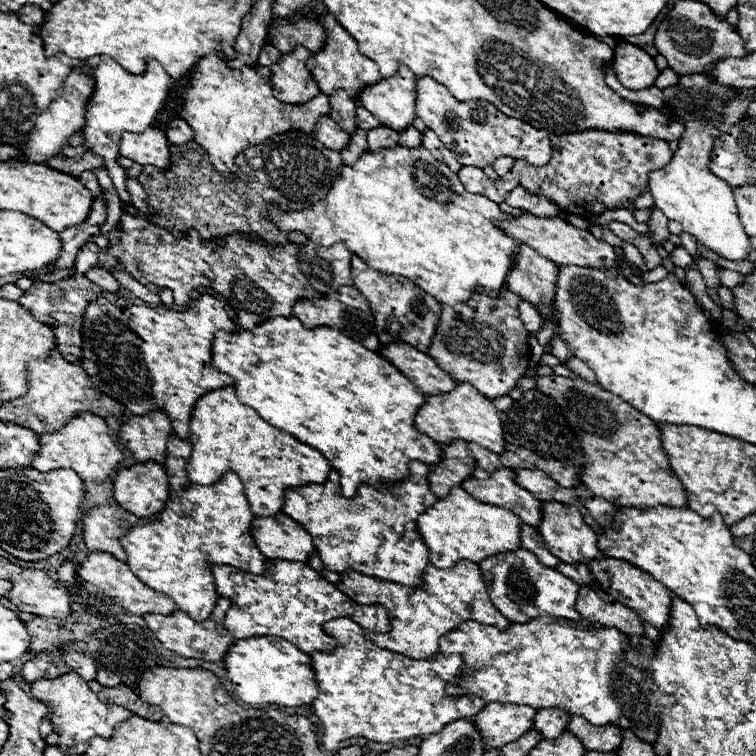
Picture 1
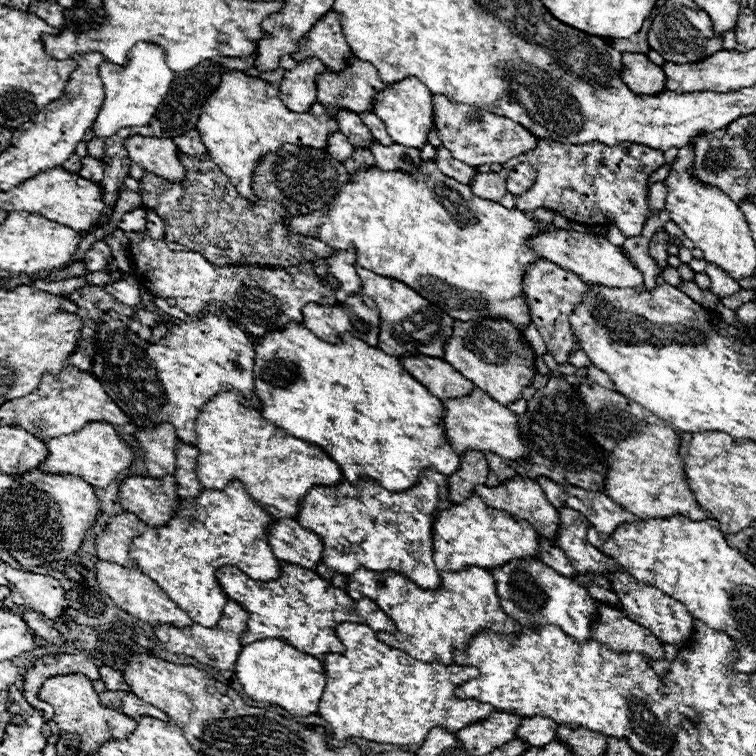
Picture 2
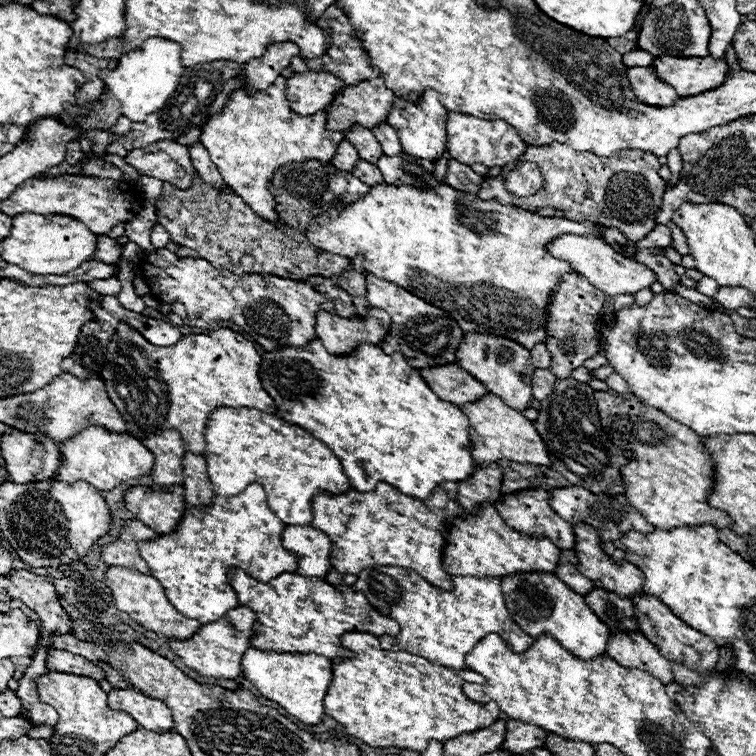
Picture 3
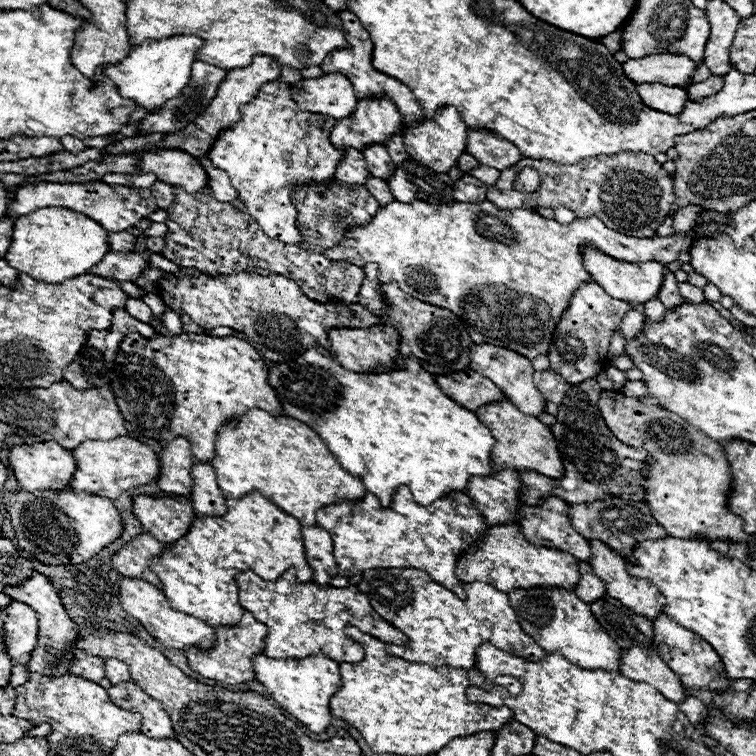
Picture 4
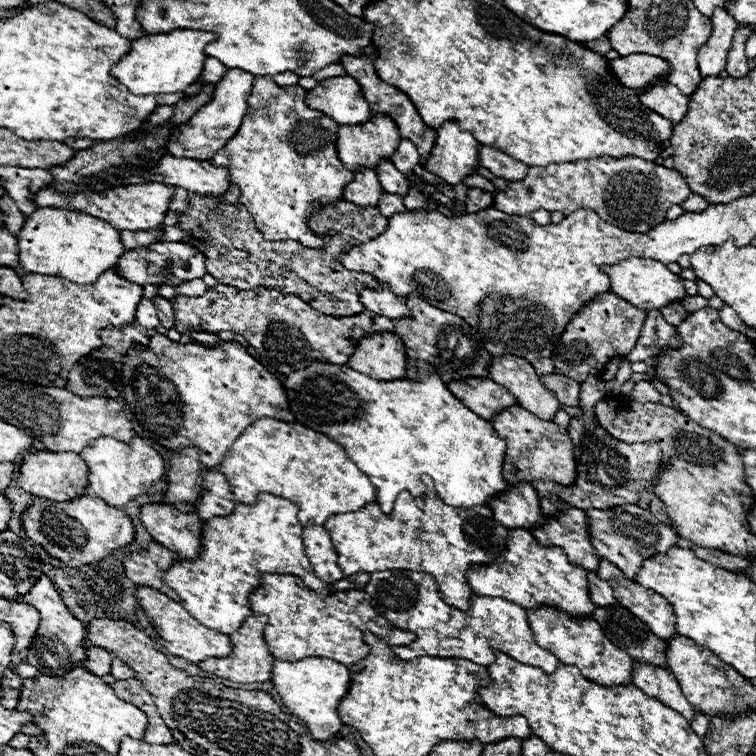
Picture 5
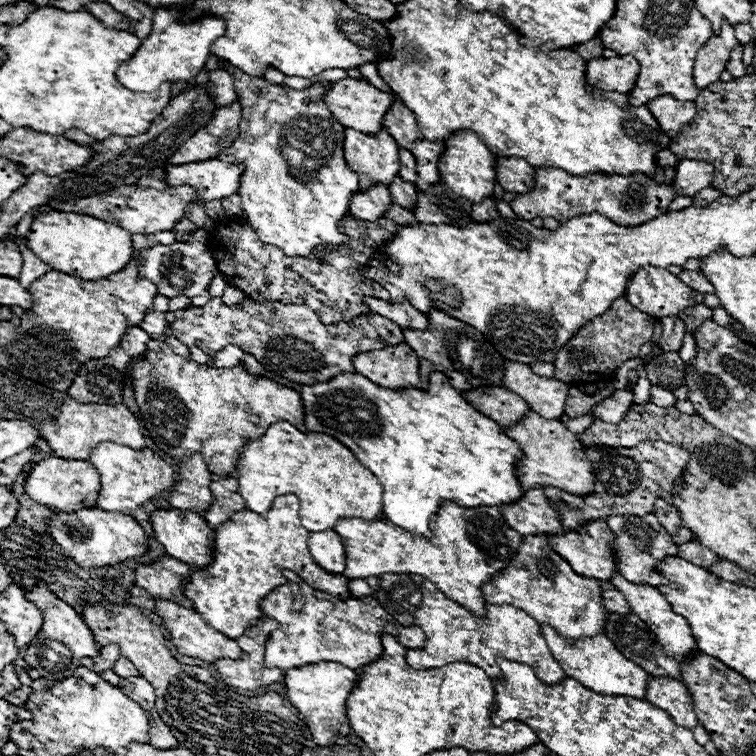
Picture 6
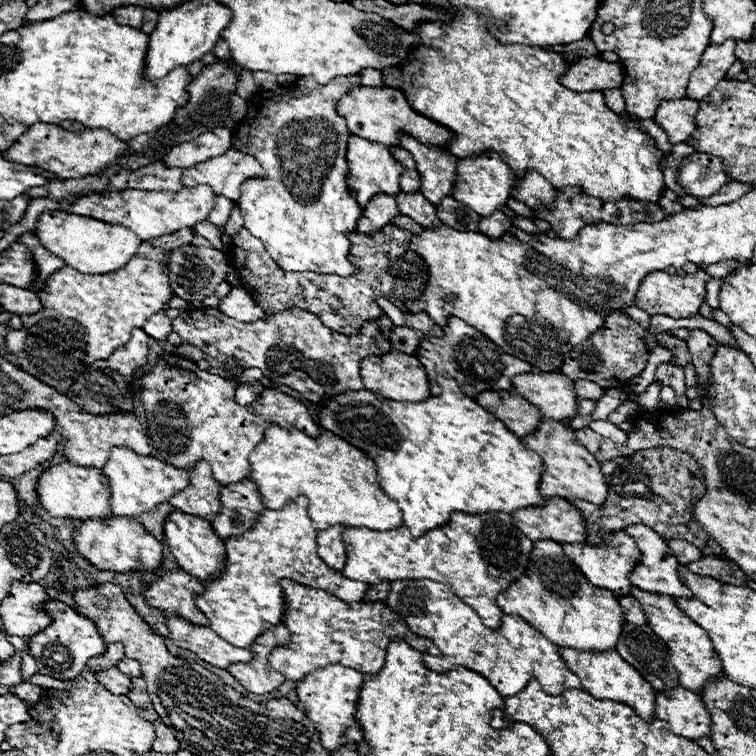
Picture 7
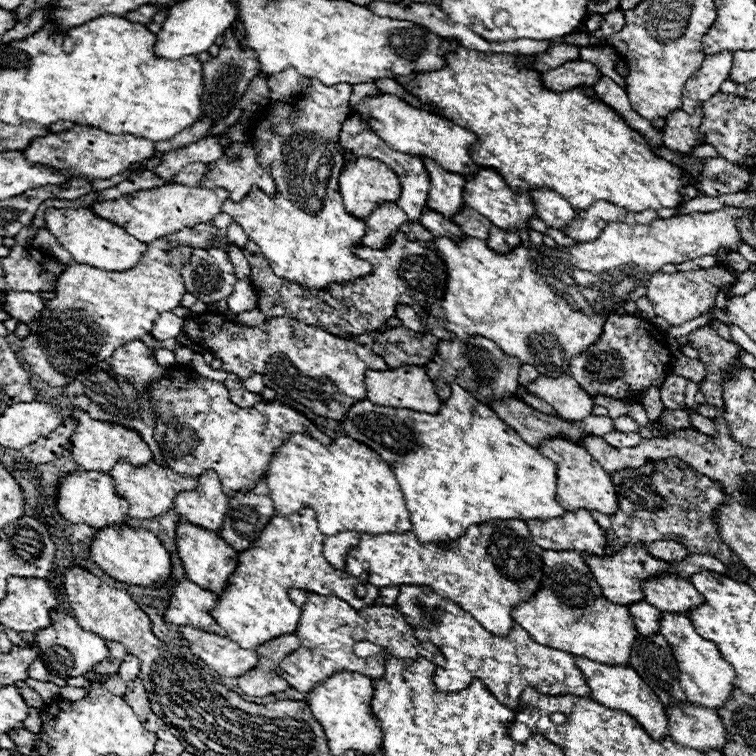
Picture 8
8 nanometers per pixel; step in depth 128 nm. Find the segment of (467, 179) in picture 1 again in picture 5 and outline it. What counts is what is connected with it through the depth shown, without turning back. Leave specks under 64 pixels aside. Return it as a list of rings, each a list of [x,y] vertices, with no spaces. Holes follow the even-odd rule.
[[[592,158],[566,164],[530,166],[522,182],[510,182],[508,190],[494,196],[494,208],[514,216],[530,216],[538,208],[568,216],[584,208],[596,212],[602,220],[608,220],[622,230],[648,232],[652,226],[656,226],[654,222],[664,220],[670,204],[682,204],[688,196],[690,188],[686,178],[676,170],[668,170],[640,158]],[[656,198],[664,198],[668,202],[656,204]]]

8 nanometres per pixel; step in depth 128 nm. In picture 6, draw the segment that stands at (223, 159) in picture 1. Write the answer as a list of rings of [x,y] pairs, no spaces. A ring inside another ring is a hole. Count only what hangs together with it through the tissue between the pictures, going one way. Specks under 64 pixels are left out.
[[[210,56],[206,61],[206,70],[224,69],[230,72],[232,78],[234,78],[234,86],[236,86],[236,92],[240,96],[240,104],[242,104],[242,120],[240,120],[240,126],[238,126],[238,138],[234,140],[234,144],[230,148],[226,148],[222,152],[222,158],[224,162],[244,162],[246,164],[246,172],[244,176],[240,178],[240,198],[242,198],[242,210],[244,210],[244,218],[248,220],[248,224],[252,226],[252,230],[260,236],[260,240],[264,244],[272,244],[276,248],[280,248],[286,256],[292,256],[292,258],[300,258],[300,256],[310,256],[314,252],[316,246],[330,246],[330,244],[344,244],[348,242],[348,236],[346,234],[340,234],[338,230],[338,222],[350,214],[350,196],[354,192],[358,192],[358,176],[356,172],[352,172],[344,160],[344,126],[332,116],[332,112],[328,110],[328,106],[324,104],[324,92],[328,90],[328,86],[332,82],[316,82],[304,90],[294,90],[294,88],[288,88],[288,86],[276,86],[276,84],[268,84],[266,80],[262,78],[254,78],[254,76],[248,76],[244,74],[242,70],[238,70],[236,67],[224,68],[219,63],[219,59],[216,56]]]

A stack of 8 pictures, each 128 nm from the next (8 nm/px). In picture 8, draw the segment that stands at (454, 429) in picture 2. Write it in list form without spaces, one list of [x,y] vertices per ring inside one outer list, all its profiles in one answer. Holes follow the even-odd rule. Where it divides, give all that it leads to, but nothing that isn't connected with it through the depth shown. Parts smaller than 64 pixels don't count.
[[[552,438],[552,440],[544,440],[544,444],[540,446],[540,452],[544,452],[544,456],[548,456],[550,460],[556,462],[556,474],[558,474],[558,492],[556,498],[558,502],[562,502],[570,512],[576,512],[580,508],[584,510],[598,510],[602,514],[616,514],[618,512],[618,496],[612,484],[610,474],[586,452],[586,448],[568,442],[564,438]]]

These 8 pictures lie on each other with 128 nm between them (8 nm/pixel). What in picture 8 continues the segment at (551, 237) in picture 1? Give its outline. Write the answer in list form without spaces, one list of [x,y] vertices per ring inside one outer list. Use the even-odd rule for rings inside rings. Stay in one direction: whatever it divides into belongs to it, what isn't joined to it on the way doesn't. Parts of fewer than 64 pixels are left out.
[[[716,264],[712,268],[698,268],[698,270],[686,270],[686,272],[674,272],[674,274],[656,272],[656,276],[652,276],[652,280],[648,280],[646,298],[652,302],[654,312],[658,316],[662,316],[670,326],[678,326],[678,324],[684,324],[684,322],[704,314],[710,306],[714,306],[716,294],[724,286],[734,284],[734,282],[736,282],[734,274],[728,272],[720,264]]]

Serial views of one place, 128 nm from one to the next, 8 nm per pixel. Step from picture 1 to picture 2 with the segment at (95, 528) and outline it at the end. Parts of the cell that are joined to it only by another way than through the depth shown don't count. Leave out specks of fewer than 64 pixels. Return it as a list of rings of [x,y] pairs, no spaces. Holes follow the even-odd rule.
[[[118,514],[110,520],[106,532],[96,538],[96,552],[100,560],[114,562],[126,568],[136,568],[136,562],[128,556],[128,546],[140,532],[146,530],[146,524],[134,514]]]

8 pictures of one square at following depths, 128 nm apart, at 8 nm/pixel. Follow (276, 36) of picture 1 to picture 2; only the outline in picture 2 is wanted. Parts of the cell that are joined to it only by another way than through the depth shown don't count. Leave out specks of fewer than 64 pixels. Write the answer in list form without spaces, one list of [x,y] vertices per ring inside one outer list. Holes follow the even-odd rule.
[[[334,10],[328,12],[328,16],[320,20],[320,24],[312,26],[308,36],[300,40],[300,52],[292,54],[292,58],[298,62],[306,58],[318,58],[334,72],[342,72],[350,56],[352,56],[352,50],[346,44],[340,16]]]

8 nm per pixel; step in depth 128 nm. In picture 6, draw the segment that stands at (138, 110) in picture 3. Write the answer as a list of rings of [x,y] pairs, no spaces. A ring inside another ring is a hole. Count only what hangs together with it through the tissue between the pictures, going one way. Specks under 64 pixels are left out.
[[[170,8],[170,10],[156,10],[154,12],[154,22],[152,22],[152,34],[142,40],[142,46],[138,48],[136,56],[122,64],[118,70],[118,80],[126,88],[134,92],[154,92],[164,80],[184,80],[184,78],[194,78],[206,64],[208,56],[212,54],[210,48],[216,38],[220,38],[226,32],[226,22],[222,18],[204,14],[196,20],[182,22],[180,20],[180,10]]]

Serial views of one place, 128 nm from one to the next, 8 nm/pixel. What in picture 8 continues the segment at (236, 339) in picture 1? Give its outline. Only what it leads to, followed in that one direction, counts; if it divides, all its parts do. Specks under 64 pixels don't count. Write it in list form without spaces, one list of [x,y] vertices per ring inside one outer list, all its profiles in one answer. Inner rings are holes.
[[[456,382],[450,384],[452,396],[442,402],[438,414],[376,406],[370,400],[354,404],[348,420],[342,420],[346,436],[376,450],[398,478],[400,490],[410,512],[412,532],[420,542],[446,546],[464,536],[466,528],[496,520],[548,520],[560,518],[568,510],[556,502],[556,464],[540,454],[538,448],[526,444],[516,430],[492,412],[490,406],[478,402]]]

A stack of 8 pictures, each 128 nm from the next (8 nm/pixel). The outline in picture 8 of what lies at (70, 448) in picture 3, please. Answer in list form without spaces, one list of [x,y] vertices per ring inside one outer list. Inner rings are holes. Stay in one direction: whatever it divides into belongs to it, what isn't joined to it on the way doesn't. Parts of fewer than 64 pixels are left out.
[[[120,460],[120,464],[116,464],[116,468],[112,468],[110,476],[114,478],[114,482],[118,486],[116,488],[118,494],[122,494],[126,500],[130,500],[128,516],[136,518],[136,520],[152,520],[160,514],[166,514],[168,510],[174,508],[174,498],[178,492],[192,490],[198,486],[198,482],[194,478],[186,478],[170,468],[160,468],[156,462],[150,462],[140,468],[132,468],[128,462]]]

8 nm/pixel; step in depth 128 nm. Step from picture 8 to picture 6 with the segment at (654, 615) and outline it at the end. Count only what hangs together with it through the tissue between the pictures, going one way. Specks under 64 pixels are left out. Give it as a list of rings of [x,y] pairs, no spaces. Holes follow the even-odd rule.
[[[600,582],[602,588],[602,598],[604,598],[604,606],[610,612],[620,612],[620,614],[630,614],[630,604],[624,600],[624,594],[618,592],[616,588],[612,588],[612,584],[608,582]]]

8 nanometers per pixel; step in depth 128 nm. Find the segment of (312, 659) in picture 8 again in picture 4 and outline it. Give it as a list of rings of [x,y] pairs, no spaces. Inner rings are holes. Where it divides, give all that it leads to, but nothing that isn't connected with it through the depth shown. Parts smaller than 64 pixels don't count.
[[[246,570],[236,578],[240,588],[240,604],[244,610],[252,612],[256,620],[268,626],[266,650],[268,658],[306,658],[312,654],[324,654],[340,662],[360,662],[364,658],[364,648],[346,636],[346,626],[356,626],[358,630],[372,634],[374,638],[402,646],[406,636],[382,620],[370,606],[366,594],[356,586],[334,588],[318,584],[298,584],[294,574],[282,574],[278,580],[262,580],[252,570]]]

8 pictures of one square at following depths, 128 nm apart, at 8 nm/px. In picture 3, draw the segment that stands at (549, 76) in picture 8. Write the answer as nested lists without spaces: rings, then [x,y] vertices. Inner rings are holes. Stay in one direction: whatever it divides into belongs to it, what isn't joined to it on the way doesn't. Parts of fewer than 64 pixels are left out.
[[[658,56],[652,64],[650,64],[654,70],[656,70],[656,76],[670,84],[680,96],[696,96],[700,92],[706,92],[706,90],[712,90],[712,88],[718,88],[724,78],[726,78],[726,60],[722,58],[720,62],[716,62],[714,58],[706,56],[706,58],[674,58],[674,56]]]

